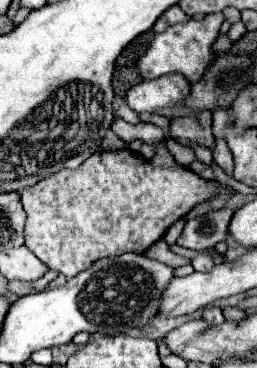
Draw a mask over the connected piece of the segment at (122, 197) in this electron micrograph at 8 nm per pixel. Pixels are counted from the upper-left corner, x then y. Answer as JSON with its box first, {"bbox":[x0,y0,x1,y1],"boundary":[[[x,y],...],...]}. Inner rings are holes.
{"bbox":[20,148,216,278],"boundary":[[[130,148],[116,152],[98,150],[80,168],[60,170],[20,192],[20,200],[26,212],[24,244],[36,256],[40,256],[40,262],[44,262],[48,270],[54,270],[66,278],[74,278],[98,258],[118,256],[124,252],[144,254],[154,242],[158,242],[166,234],[166,230],[176,220],[186,216],[196,204],[212,198],[214,192],[216,186],[184,166],[160,168],[144,160]]]}

